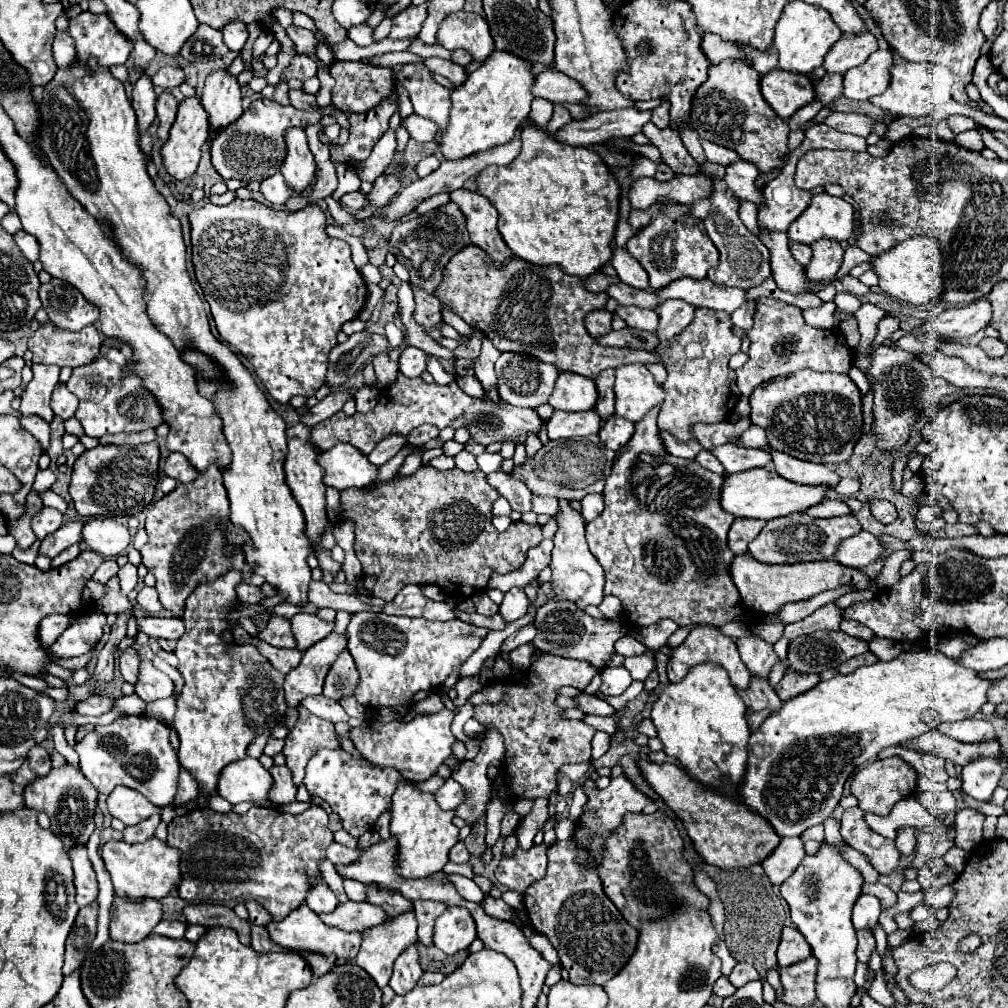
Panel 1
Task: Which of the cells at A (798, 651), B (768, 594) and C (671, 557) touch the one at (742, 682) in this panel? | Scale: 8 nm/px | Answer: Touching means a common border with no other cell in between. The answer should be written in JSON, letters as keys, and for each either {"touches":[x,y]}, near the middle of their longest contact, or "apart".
{"A":"apart","B":"apart","C":{"touches":[708,625]}}

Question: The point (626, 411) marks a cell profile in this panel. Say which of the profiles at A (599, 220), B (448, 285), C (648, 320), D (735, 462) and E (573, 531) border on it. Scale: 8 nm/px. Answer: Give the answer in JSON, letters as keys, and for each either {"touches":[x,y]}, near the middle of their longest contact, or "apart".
{"A":"apart","B":{"touches":[631,363]},"C":"apart","D":"apart","E":"apart"}

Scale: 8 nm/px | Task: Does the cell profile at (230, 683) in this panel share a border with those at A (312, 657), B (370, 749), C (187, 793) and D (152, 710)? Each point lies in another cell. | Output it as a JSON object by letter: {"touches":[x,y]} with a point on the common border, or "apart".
{"A":{"touches":[284,691]},"B":"apart","C":{"touches":[191,777]},"D":{"touches":[176,708]}}

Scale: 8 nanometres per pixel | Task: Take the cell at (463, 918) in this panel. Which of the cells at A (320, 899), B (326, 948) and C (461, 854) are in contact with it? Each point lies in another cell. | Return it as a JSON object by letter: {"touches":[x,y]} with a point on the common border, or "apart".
{"A":"apart","B":"apart","C":"apart"}

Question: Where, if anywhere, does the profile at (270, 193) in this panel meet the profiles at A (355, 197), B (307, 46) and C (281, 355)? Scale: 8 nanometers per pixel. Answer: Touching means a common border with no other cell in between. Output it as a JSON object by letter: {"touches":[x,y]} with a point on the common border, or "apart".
{"A":"apart","B":"apart","C":{"touches":[269,205]}}

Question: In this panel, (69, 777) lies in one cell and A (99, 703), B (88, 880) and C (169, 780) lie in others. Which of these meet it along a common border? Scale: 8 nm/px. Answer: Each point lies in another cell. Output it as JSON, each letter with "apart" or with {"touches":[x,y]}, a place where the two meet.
{"A":"apart","B":{"touches":[76,846]},"C":{"touches":[90,782]}}

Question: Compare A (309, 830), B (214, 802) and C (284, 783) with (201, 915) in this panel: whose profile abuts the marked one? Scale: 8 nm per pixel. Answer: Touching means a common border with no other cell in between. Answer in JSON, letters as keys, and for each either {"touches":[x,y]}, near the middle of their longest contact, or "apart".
{"A":{"touches":[205,900]},"B":"apart","C":"apart"}

